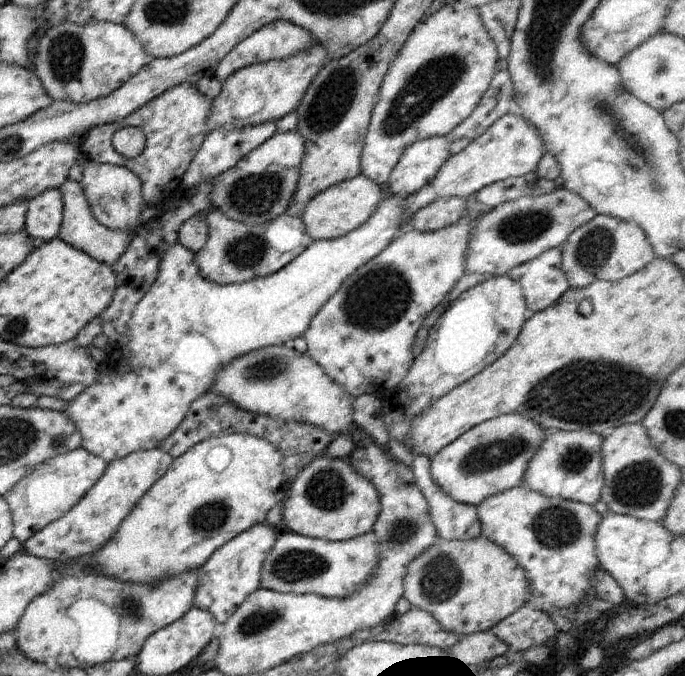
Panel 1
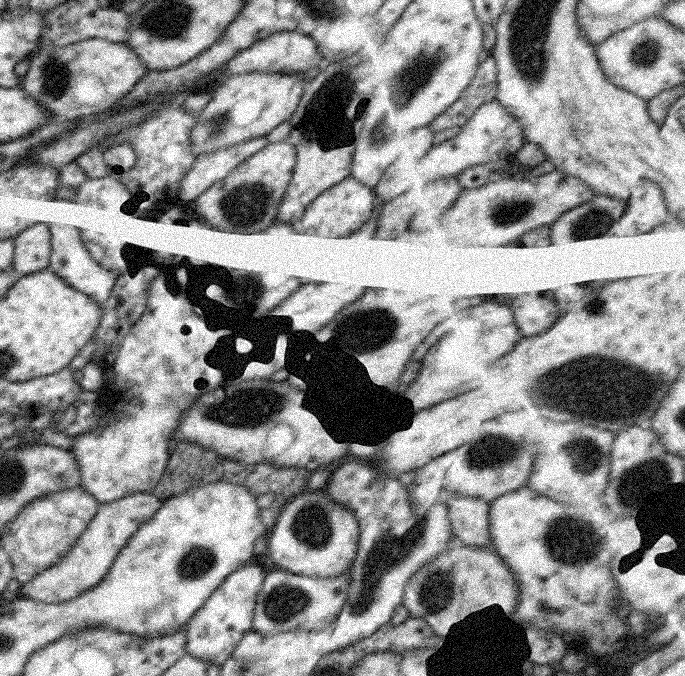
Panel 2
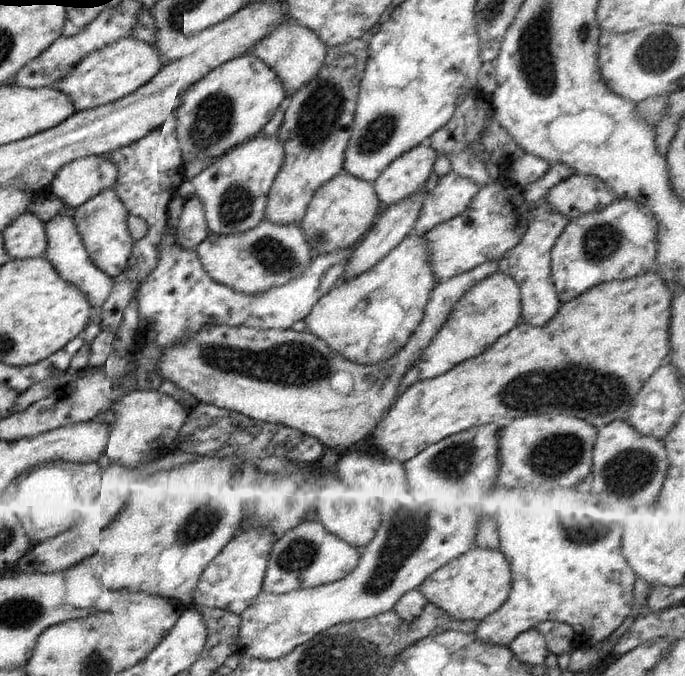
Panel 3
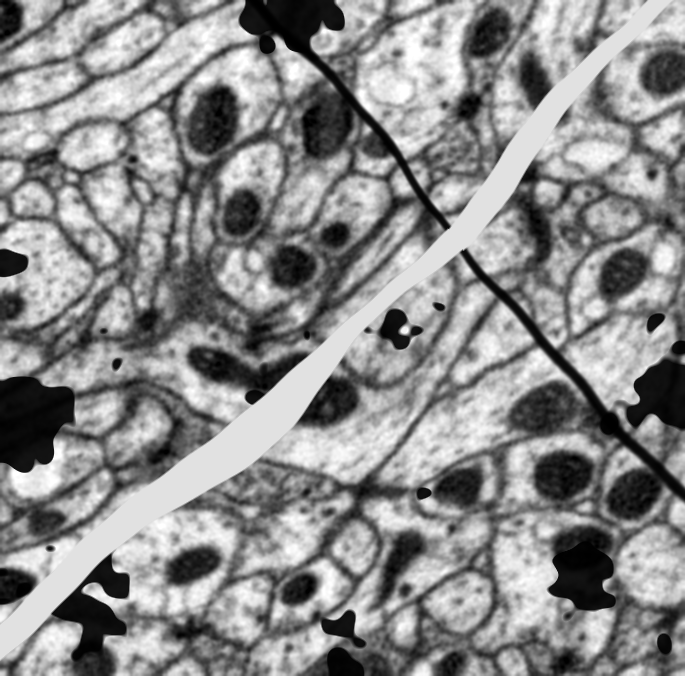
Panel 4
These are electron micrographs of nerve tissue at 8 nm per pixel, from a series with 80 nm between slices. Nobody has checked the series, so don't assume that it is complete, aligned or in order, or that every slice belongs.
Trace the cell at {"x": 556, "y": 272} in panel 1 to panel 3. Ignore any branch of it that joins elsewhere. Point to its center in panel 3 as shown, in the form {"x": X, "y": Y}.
{"x": 530, "y": 263}

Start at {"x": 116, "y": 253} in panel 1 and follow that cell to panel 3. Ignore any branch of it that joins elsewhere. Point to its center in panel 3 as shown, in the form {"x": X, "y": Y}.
{"x": 65, "y": 250}

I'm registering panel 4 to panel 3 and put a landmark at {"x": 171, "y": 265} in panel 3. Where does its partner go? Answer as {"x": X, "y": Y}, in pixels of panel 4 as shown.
{"x": 178, "y": 262}

